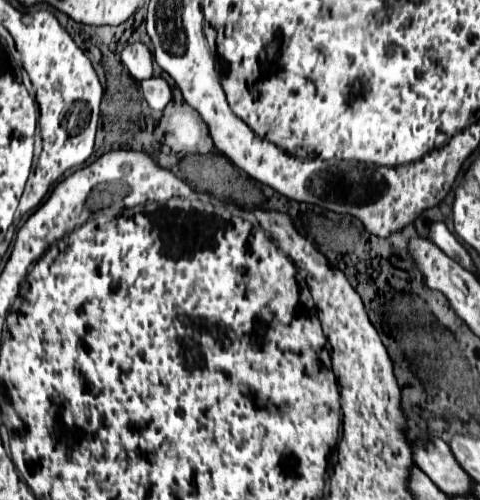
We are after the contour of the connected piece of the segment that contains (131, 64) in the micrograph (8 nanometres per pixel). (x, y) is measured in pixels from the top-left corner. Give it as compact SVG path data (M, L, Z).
M143 43L127 45L121 53L121 61L137 81L153 77L153 55L147 49L147 45Z

